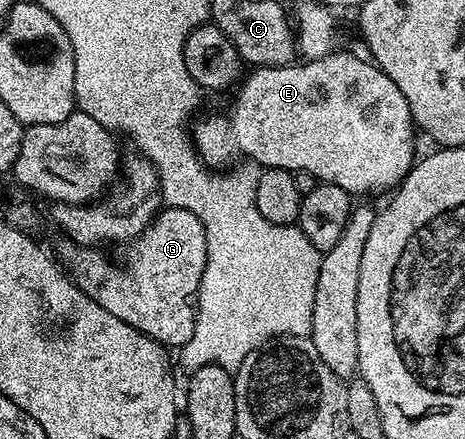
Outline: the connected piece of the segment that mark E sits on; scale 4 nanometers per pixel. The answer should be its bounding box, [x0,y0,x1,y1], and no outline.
[231,49,417,197]

